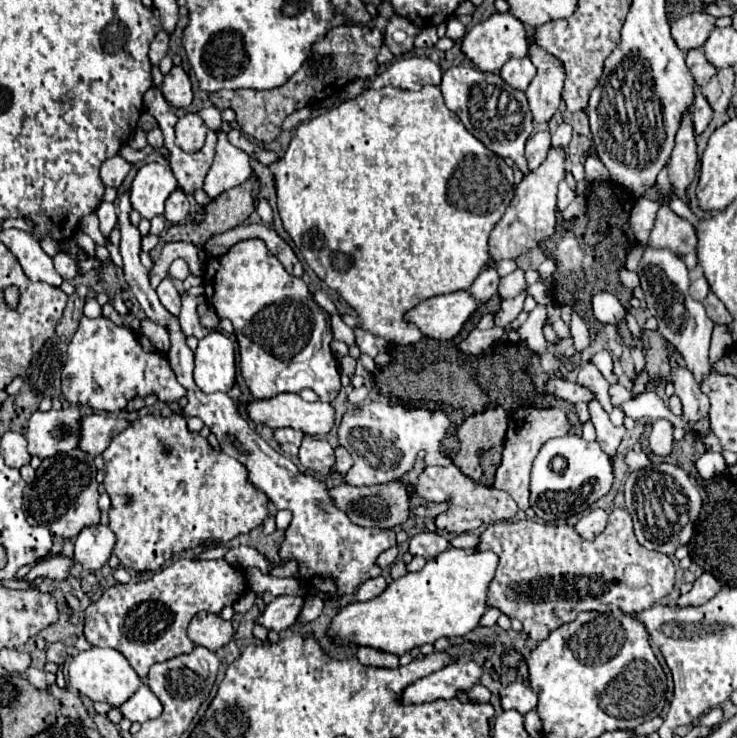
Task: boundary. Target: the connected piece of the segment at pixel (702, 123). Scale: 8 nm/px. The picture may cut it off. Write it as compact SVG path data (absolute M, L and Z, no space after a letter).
M696 86L694 88L694 102L692 102L692 120L694 120L694 130L696 134L702 134L708 122L712 120L712 108L708 100L704 98L702 90Z

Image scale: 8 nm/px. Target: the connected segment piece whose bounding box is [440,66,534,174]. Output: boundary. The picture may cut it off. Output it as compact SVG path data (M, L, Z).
M452 66L450 70L446 70L440 90L446 106L462 120L468 132L472 132L494 154L512 158L524 174L528 172L524 146L534 130L534 118L522 90L508 86L500 78L500 74L482 72L472 66Z

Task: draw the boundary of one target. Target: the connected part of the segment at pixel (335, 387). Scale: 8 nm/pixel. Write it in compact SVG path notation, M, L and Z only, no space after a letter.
M242 240L220 258L208 258L204 264L204 290L206 300L216 308L220 318L228 318L240 346L240 368L244 382L254 400L270 400L282 392L298 392L310 388L322 402L332 402L340 392L340 374L336 358L330 352L330 324L328 312L320 308L302 278L290 276L282 262L270 254L264 240Z

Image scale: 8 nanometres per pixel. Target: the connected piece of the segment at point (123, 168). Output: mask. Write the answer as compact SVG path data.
M116 154L102 164L100 178L104 180L104 186L118 188L124 182L124 178L128 176L128 172L130 172L130 164L124 160L124 156Z

